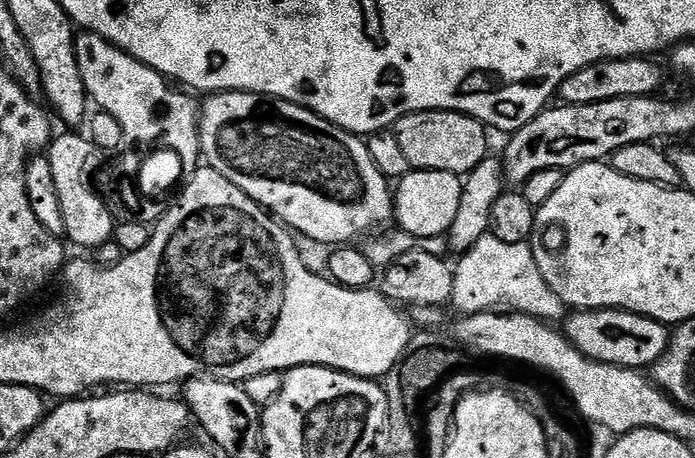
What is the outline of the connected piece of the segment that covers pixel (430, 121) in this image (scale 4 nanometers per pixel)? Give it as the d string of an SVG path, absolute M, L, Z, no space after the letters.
M411 112L397 122L394 131L406 162L410 162L413 170L442 170L463 178L490 156L489 129L481 120L461 112Z

